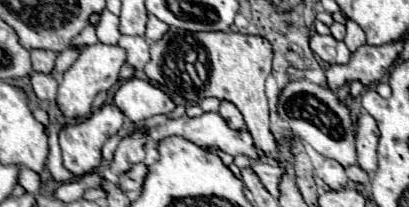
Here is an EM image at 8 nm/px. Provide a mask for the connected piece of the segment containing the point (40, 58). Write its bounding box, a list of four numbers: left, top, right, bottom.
[30,49,56,75]

